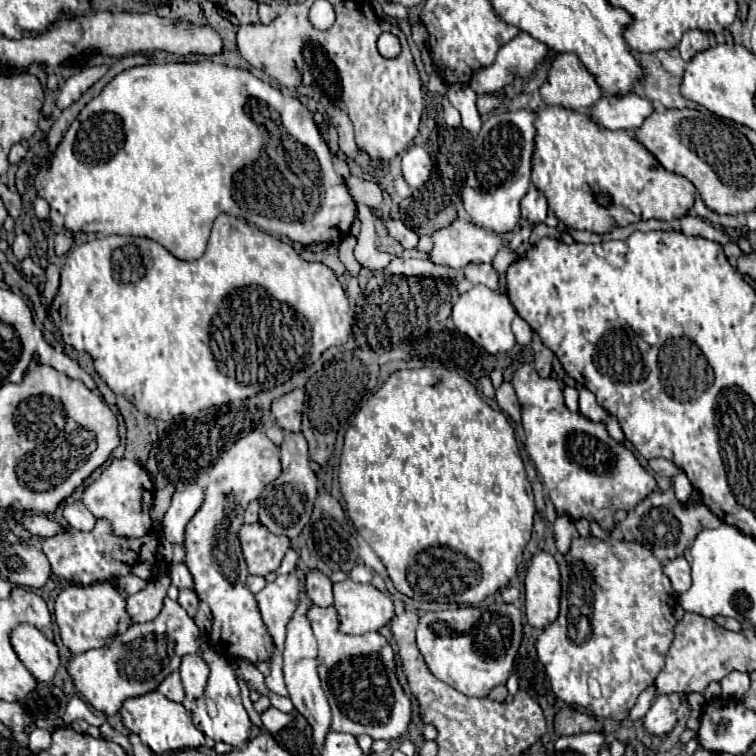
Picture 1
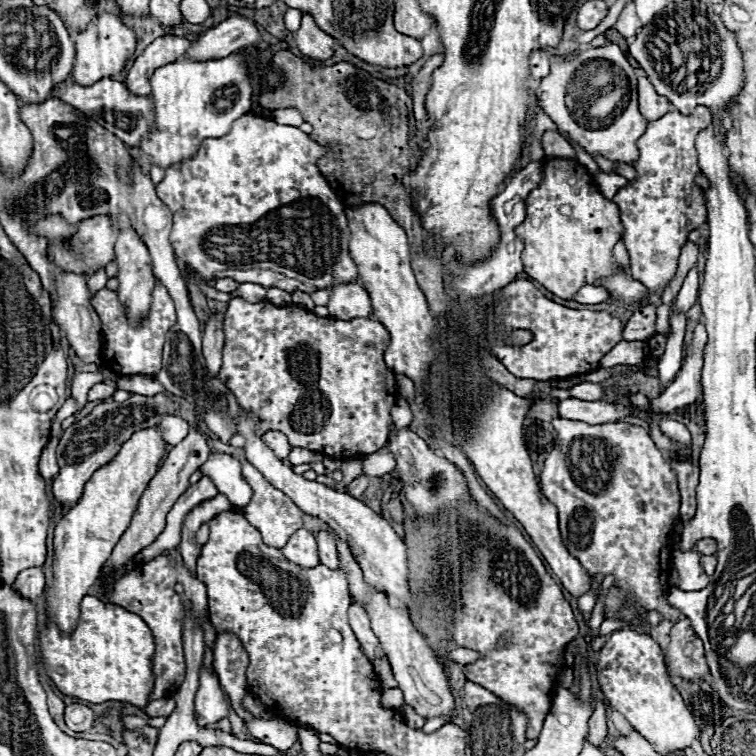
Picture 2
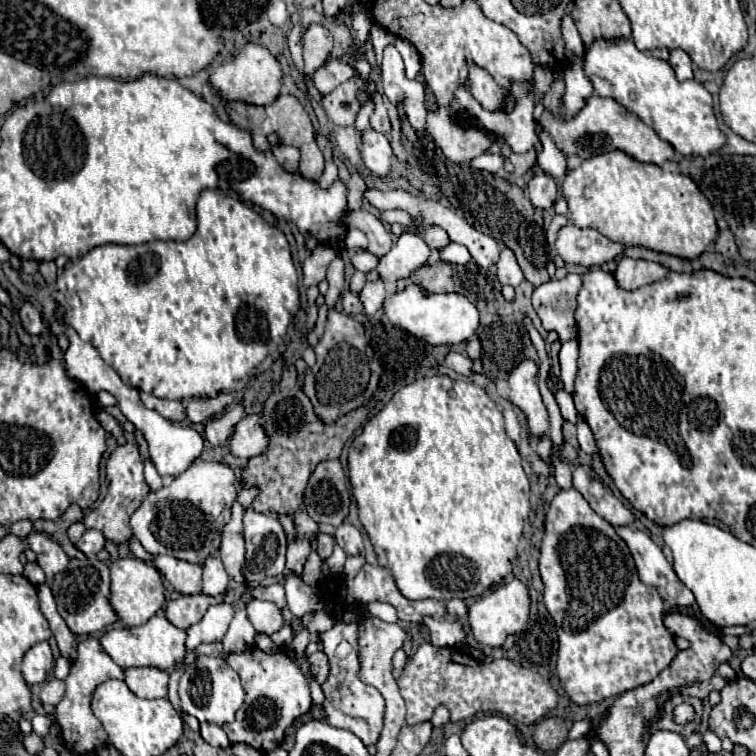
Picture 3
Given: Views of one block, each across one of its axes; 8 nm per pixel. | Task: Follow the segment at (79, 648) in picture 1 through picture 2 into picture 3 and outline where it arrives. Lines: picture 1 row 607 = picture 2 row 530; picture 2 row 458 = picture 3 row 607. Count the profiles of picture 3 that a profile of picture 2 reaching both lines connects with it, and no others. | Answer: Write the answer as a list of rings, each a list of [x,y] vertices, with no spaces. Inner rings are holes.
[[[120,558],[120,560],[110,562],[110,574],[112,574],[110,604],[114,612],[118,614],[118,620],[124,622],[126,626],[140,626],[148,622],[148,618],[152,618],[164,606],[166,602],[164,586],[154,566],[144,564],[138,558]]]

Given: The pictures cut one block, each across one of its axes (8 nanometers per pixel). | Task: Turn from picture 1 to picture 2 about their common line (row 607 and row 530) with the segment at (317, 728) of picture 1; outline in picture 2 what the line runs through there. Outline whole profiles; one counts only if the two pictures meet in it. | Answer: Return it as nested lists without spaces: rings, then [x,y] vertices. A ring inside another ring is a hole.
[[[304,528],[296,530],[290,536],[286,546],[282,548],[282,554],[290,562],[294,562],[294,564],[298,564],[302,568],[316,568],[320,564],[318,550],[316,550],[316,538],[314,538],[314,534],[310,530],[304,530]]]

